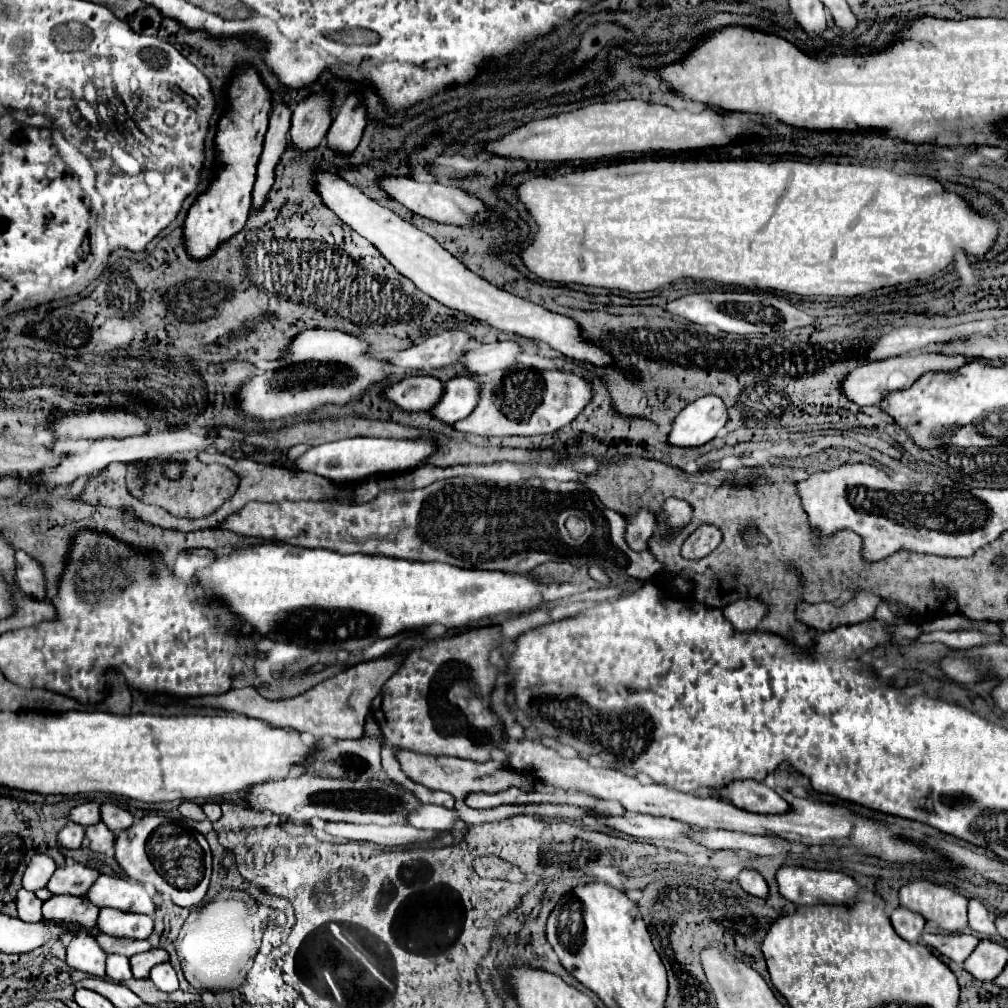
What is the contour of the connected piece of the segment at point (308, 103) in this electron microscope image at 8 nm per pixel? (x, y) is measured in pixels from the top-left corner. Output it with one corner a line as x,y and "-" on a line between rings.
318,94
302,100
294,114
290,126
290,144
298,152
310,152
318,148
322,138
330,128
330,102
328,94

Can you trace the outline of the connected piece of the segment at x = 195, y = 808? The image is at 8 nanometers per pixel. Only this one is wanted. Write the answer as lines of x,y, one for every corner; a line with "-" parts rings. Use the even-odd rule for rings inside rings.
182,802
182,804
178,806
178,812
180,812
182,816
192,818
192,820
198,820
198,822
206,818
206,814
202,812
202,806
200,806
198,802

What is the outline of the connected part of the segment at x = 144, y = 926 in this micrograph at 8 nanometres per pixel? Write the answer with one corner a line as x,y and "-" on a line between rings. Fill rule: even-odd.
102,908
98,916
98,928
104,934
120,938
148,938
154,930
152,916
118,912
116,908

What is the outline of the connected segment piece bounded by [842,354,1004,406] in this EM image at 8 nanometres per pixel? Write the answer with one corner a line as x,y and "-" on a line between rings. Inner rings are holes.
912,354
912,356
896,356
896,358
888,358
888,360
876,360
876,362
868,362
858,366
856,370
852,370
846,380
842,382
842,390
844,394
856,402
858,406
870,406
870,404
880,404
880,400
886,400
884,396
890,396
890,392
898,392
898,390
906,390
914,384
914,380
918,380
918,376
926,374
926,372
938,372
938,370
952,370
962,366
962,364
970,364
970,362
984,362
984,364
1004,364
1004,360
982,360
980,358
970,358
966,360
966,356
938,356
938,354

